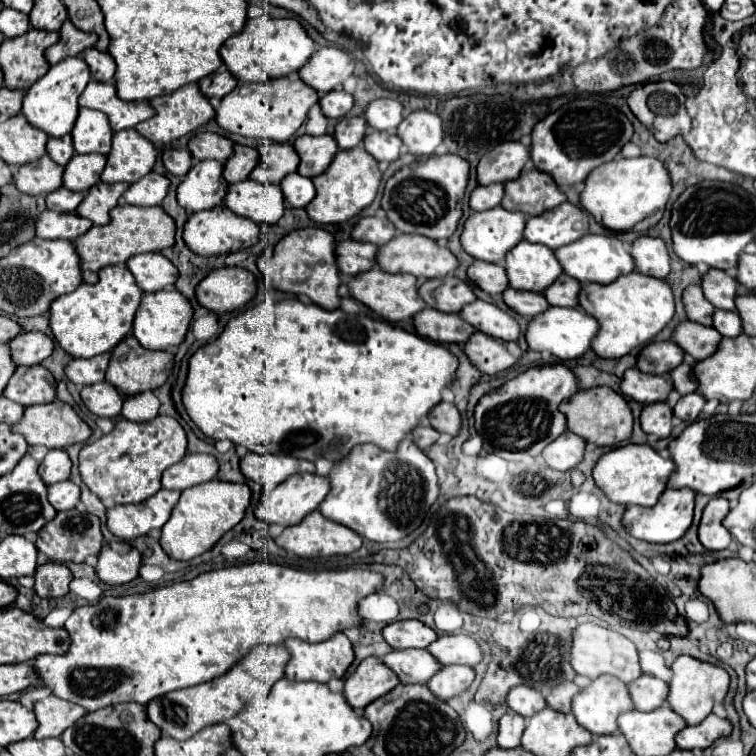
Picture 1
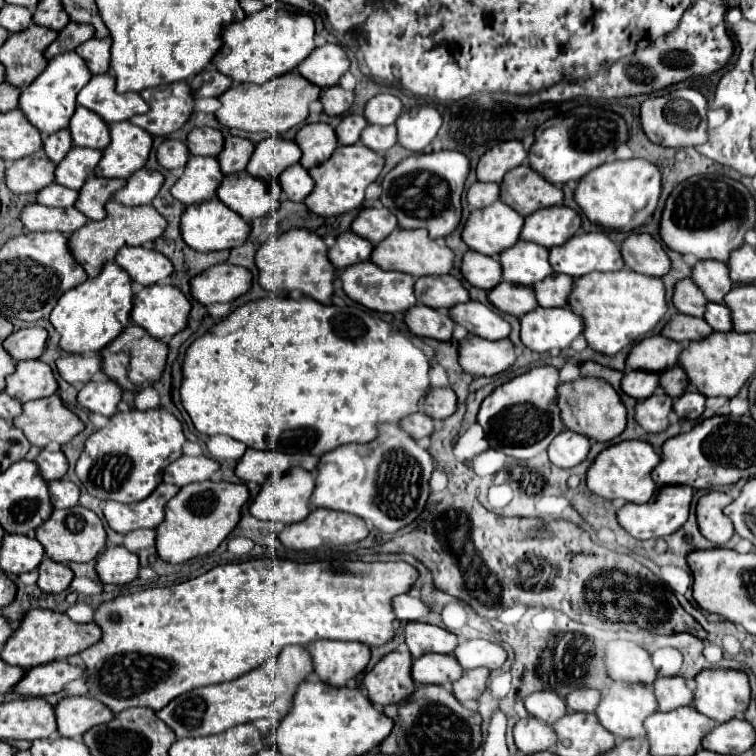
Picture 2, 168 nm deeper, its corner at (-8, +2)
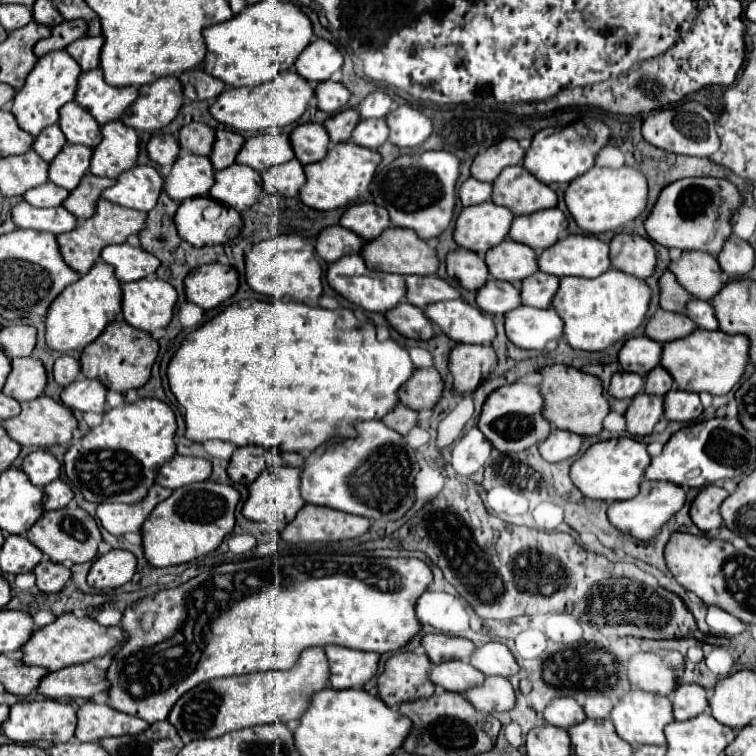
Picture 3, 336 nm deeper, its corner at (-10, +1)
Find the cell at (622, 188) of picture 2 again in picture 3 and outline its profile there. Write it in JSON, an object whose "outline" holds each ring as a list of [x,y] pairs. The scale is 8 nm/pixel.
{"outline":[[[595,166],[591,168],[591,172],[585,172],[583,176],[579,176],[579,180],[573,180],[569,184],[565,192],[565,202],[583,232],[601,234],[601,232],[617,232],[629,220],[639,218],[641,212],[647,208],[647,196],[649,196],[647,178],[637,168]]]}

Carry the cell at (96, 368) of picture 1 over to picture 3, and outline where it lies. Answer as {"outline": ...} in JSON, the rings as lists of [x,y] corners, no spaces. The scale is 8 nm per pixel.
{"outline":[[[61,356],[55,360],[53,376],[61,386],[69,386],[81,376],[81,362],[73,356]]]}

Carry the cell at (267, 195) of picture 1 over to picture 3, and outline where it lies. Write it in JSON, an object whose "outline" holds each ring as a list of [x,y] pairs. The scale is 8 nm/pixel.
{"outline":[[[233,164],[231,168],[219,170],[215,174],[215,184],[209,194],[217,202],[231,206],[237,212],[243,212],[259,204],[261,192],[263,192],[261,174],[243,164]]]}

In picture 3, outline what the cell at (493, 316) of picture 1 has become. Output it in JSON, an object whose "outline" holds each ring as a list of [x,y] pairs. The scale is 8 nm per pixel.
{"outline":[[[465,300],[439,302],[425,308],[433,324],[437,324],[451,340],[467,344],[491,344],[497,336],[493,320],[477,306]]]}

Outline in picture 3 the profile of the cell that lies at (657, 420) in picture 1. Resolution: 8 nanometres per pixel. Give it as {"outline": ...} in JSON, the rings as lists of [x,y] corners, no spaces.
{"outline":[[[641,392],[633,398],[625,412],[627,420],[627,432],[635,436],[647,436],[653,432],[655,424],[663,418],[663,398],[651,396],[647,392]]]}

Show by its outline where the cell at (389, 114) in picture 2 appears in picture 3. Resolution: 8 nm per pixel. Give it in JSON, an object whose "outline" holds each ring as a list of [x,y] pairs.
{"outline":[[[377,90],[359,104],[361,118],[387,118],[387,114],[391,112],[391,104],[393,104],[393,98],[387,92]]]}

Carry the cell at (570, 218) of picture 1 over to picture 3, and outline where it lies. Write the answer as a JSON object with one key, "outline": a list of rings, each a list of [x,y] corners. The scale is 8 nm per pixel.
{"outline":[[[549,208],[531,216],[515,218],[509,238],[535,250],[545,250],[567,232],[567,226],[567,216],[559,208]]]}

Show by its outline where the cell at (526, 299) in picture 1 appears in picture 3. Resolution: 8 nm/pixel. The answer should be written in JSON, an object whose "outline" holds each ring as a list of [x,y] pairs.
{"outline":[[[491,278],[483,288],[477,290],[477,304],[487,314],[507,314],[521,306],[519,288],[505,280]]]}

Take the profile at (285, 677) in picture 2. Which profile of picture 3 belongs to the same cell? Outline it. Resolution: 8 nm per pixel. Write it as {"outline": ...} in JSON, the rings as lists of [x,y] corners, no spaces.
{"outline":[[[305,648],[293,668],[279,672],[267,670],[259,674],[243,674],[231,678],[209,680],[195,686],[187,696],[181,696],[171,708],[167,720],[177,728],[181,740],[193,742],[197,738],[217,738],[231,730],[247,726],[299,720],[307,708],[307,700],[313,692],[327,686],[329,664],[323,648]]]}

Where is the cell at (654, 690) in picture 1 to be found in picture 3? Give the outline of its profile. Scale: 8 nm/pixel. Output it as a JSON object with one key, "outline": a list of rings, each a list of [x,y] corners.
{"outline":[[[679,682],[669,698],[673,704],[675,720],[689,720],[691,716],[707,710],[707,692],[699,684]]]}

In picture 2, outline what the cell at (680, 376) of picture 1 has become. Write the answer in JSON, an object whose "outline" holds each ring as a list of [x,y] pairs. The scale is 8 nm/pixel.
{"outline":[[[677,365],[669,371],[663,371],[661,373],[661,385],[659,385],[669,397],[679,397],[685,393],[685,387],[687,387],[687,377],[685,377],[685,371]]]}

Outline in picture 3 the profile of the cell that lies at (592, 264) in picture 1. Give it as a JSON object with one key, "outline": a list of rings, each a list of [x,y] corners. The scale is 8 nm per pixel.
{"outline":[[[569,234],[539,254],[539,270],[559,278],[595,278],[609,268],[609,244],[589,234]]]}

